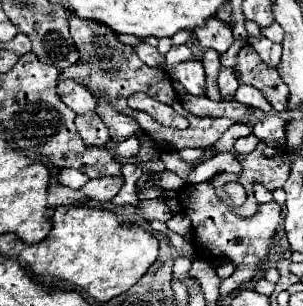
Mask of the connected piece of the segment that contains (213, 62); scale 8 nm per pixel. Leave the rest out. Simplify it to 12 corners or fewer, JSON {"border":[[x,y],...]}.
{"border":[[206,49],[202,63],[206,74],[206,95],[220,101],[218,73],[220,53]]}

